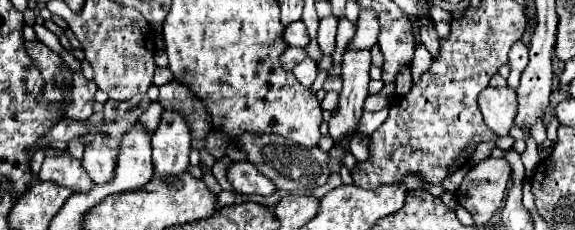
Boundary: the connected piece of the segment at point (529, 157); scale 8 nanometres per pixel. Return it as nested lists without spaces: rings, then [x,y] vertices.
[[[524,129],[526,133],[528,133],[528,141],[526,141],[526,151],[522,153],[522,163],[524,163],[524,167],[526,167],[526,179],[532,179],[532,173],[534,173],[534,169],[536,169],[536,165],[540,163],[540,157],[538,157],[538,145],[536,145],[536,141],[530,137],[530,131],[528,129]]]

